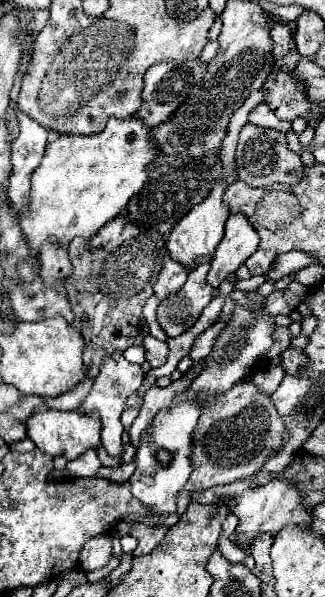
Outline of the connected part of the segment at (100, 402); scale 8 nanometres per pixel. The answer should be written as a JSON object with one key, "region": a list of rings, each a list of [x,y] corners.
{"region":[[[112,353],[108,355],[102,365],[100,365],[100,373],[94,379],[92,391],[88,393],[88,397],[82,403],[84,411],[98,411],[100,419],[102,419],[102,445],[106,447],[106,451],[110,455],[118,455],[122,451],[122,423],[120,423],[120,415],[124,411],[124,403],[126,399],[136,393],[140,389],[144,381],[144,371],[140,365],[130,363],[122,357],[122,353]]]}

